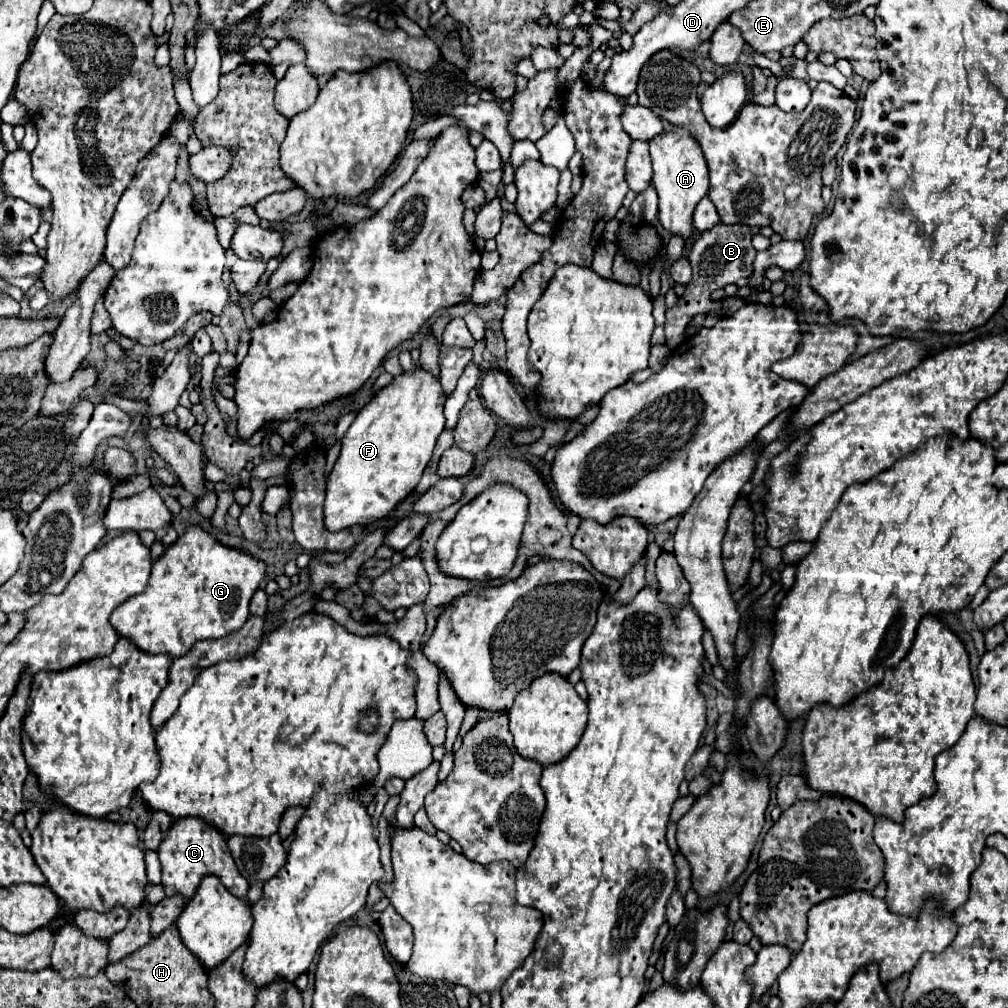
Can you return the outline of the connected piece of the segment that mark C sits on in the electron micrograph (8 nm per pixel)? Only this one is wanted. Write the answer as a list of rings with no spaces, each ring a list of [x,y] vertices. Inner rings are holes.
[[[184,817],[174,821],[158,847],[158,857],[162,861],[162,885],[168,897],[182,895],[186,901],[192,899],[200,881],[208,875],[216,875],[234,897],[244,899],[248,893],[248,881],[238,873],[224,835],[198,817]]]

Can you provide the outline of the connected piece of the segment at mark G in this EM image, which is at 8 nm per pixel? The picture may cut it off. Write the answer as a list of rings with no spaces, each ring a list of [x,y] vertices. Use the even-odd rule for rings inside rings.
[[[188,527],[186,533],[174,545],[170,545],[158,561],[154,561],[152,575],[144,593],[130,597],[128,601],[124,601],[124,605],[114,609],[112,627],[116,629],[118,637],[128,639],[144,653],[166,653],[172,659],[178,659],[186,655],[196,641],[220,639],[240,629],[250,617],[248,603],[258,589],[264,573],[266,565],[262,561],[238,549],[222,547],[200,527]]]

